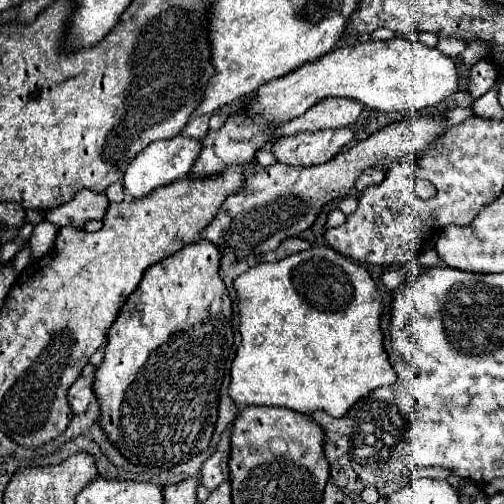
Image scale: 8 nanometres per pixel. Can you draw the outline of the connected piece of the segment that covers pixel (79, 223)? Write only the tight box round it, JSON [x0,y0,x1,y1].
[46,189,108,229]

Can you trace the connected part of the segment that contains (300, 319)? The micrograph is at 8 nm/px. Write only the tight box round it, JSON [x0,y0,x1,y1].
[228,245,396,417]

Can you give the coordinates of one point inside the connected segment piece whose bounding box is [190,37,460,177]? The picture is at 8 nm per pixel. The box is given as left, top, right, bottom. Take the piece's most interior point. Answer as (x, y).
(398, 75)

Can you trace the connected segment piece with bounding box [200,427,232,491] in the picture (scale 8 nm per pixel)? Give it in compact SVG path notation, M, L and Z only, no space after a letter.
M226 427L224 435L220 437L220 443L210 459L204 461L202 471L200 471L200 483L214 491L220 483L230 479L230 469L228 469L228 459L230 459L230 433L232 427Z

